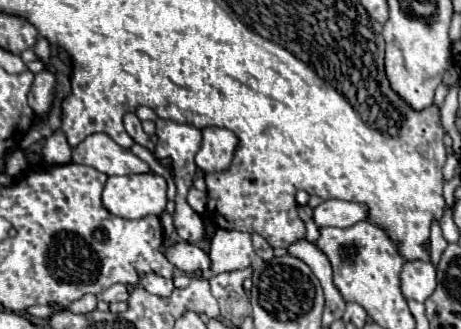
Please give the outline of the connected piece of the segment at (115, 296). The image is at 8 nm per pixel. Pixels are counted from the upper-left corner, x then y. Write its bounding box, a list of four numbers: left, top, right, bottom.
[98,284,128,302]

